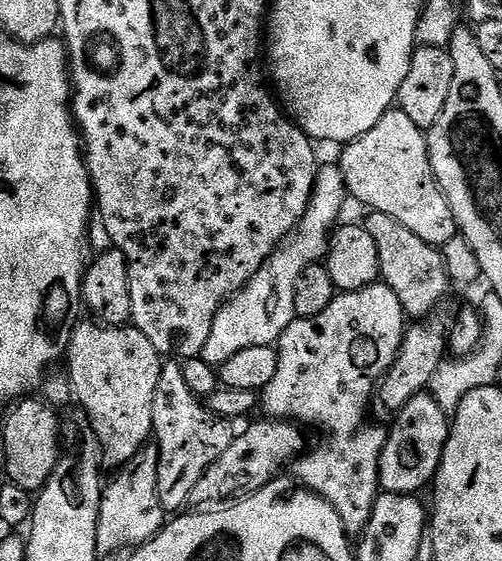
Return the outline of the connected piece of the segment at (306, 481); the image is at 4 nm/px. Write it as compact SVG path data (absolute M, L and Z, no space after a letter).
M383 282L367 286L363 290L342 292L323 310L323 314L311 318L295 318L277 341L279 370L275 378L267 382L260 393L259 404L264 415L275 420L288 420L298 425L310 424L318 428L325 437L321 445L312 452L306 451L297 457L291 465L292 475L298 484L319 494L339 514L346 533L350 537L360 537L373 513L373 507L382 491L379 478L379 462L387 435L383 427L365 424L365 415L369 412L369 403L374 403L375 389L385 378L390 366L397 360L401 343L407 331L407 317L395 290Z

